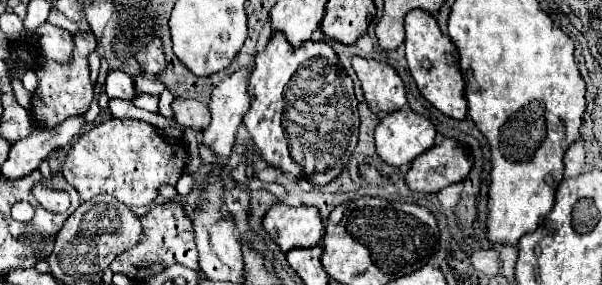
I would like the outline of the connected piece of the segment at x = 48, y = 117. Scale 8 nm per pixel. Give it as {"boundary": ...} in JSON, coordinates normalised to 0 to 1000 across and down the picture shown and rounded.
{"boundary":[[[128,123],[125,130],[125,207],[118,228],[98,228],[91,214],[71,214],[61,235],[61,270],[65,270],[65,305],[55,326],[55,425],[61,446],[91,446],[105,432],[111,411],[135,404],[148,382],[148,361],[154,347],[154,291],[148,277],[148,228],[145,228],[145,193],[154,179],[161,158],[158,123]]]}

